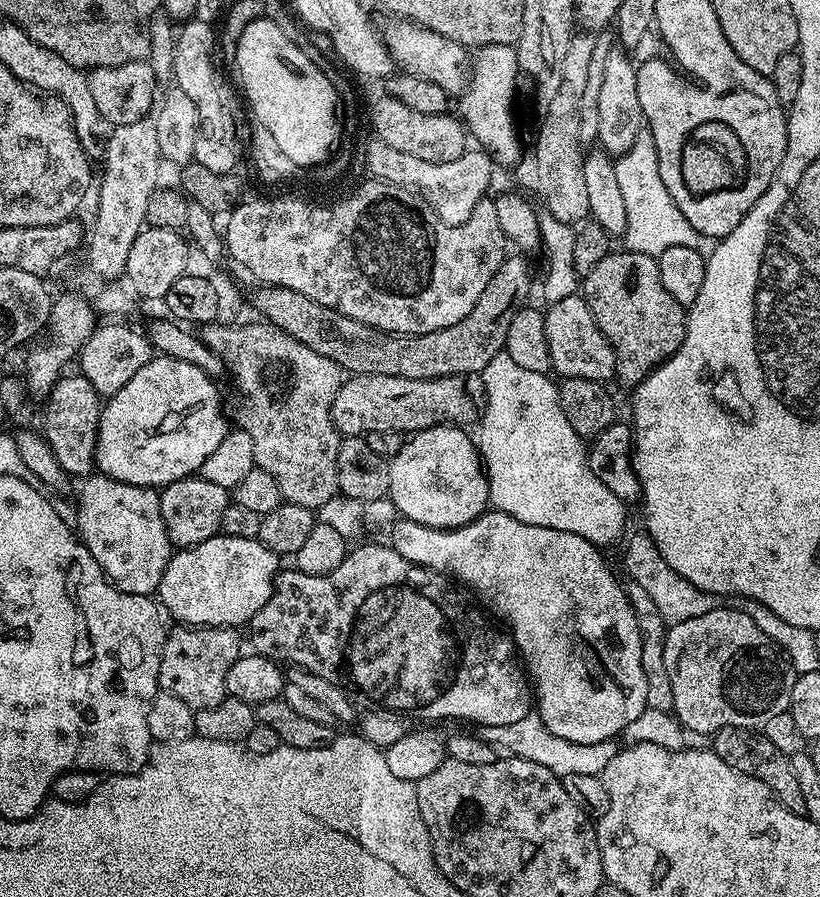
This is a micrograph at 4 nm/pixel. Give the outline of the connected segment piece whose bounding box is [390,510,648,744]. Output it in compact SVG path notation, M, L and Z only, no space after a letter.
M486 510L474 522L461 528L431 528L422 526L422 522L396 518L392 520L390 530L392 530L390 547L398 554L402 554L402 558L406 558L406 562L434 570L453 581L461 580L470 591L477 592L498 615L504 616L505 622L508 623L507 631L511 635L517 653L522 657L523 667L526 669L531 687L534 689L535 711L538 713L540 721L546 726L546 730L550 730L550 734L558 734L558 738L566 738L566 742L578 742L579 744L616 740L624 733L627 726L634 722L644 709L648 708L646 674L642 670L642 638L638 630L638 622L634 618L634 610L628 601L625 585L623 583L620 585L616 581L611 566L604 561L600 554L601 549L597 545L590 543L589 540L578 534L566 534L566 530L550 530L546 526L530 526L526 522L518 522L518 518L514 518L510 514L495 510Z

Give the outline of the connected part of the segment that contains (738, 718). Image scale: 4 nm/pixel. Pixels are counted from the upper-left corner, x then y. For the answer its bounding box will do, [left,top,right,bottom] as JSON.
[664,606,797,734]

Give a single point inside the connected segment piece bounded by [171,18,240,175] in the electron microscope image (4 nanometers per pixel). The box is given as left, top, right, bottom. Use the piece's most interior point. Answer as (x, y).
(217, 147)

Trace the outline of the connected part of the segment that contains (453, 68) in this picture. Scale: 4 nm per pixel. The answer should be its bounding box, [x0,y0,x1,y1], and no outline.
[382,18,470,98]

